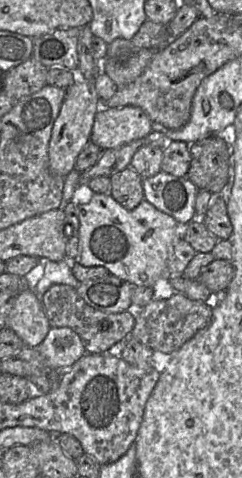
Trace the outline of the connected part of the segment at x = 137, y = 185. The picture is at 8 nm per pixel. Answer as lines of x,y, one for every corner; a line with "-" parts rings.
127,167
109,178
111,196
125,209
135,209
144,199
143,178
131,167

